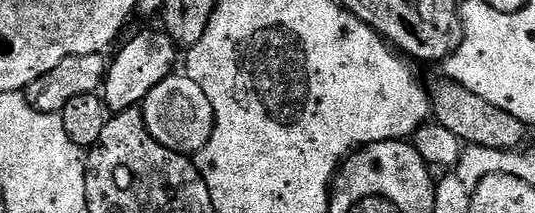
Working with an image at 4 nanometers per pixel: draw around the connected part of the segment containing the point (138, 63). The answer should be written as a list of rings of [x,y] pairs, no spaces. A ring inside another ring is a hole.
[[[163,31],[140,33],[122,45],[119,46],[120,54],[111,58],[108,76],[102,86],[104,102],[113,113],[137,108],[146,99],[146,95],[150,95],[155,85],[162,83],[162,79],[173,76],[175,69],[172,68],[176,65],[176,53],[178,54],[178,46]]]

